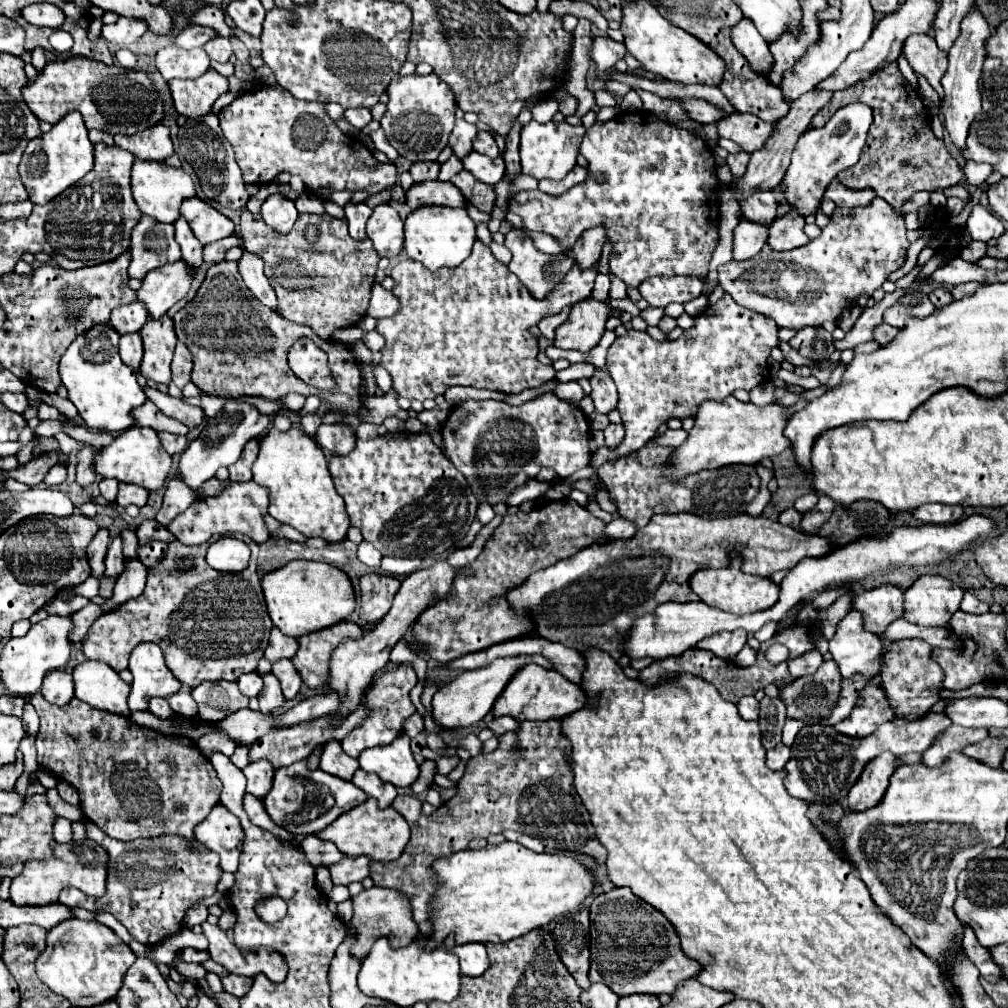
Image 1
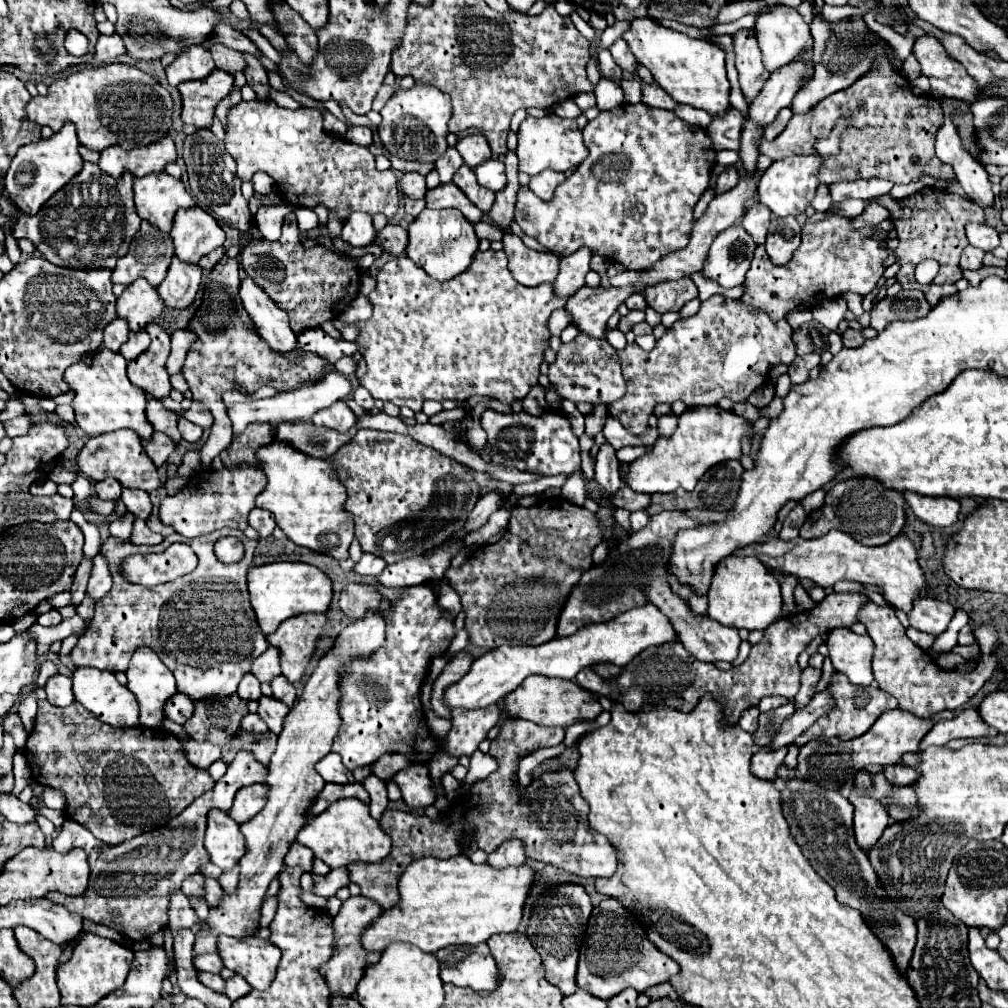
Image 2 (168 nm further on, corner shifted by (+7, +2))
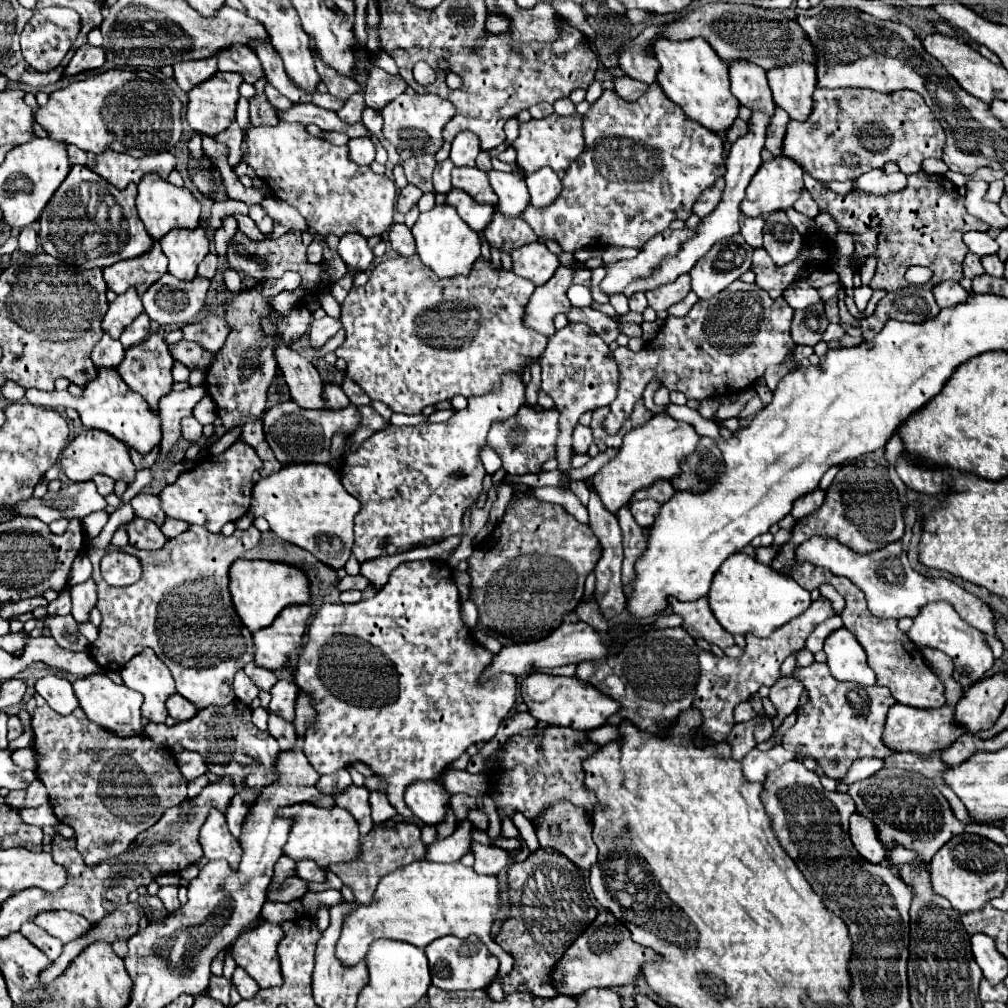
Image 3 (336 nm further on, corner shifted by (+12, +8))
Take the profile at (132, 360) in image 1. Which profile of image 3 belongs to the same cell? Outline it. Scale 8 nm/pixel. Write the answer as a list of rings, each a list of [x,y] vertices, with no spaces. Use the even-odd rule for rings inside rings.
[[[140,313],[140,315],[130,323],[130,327],[126,327],[126,331],[122,333],[120,341],[122,341],[124,347],[132,347],[132,345],[144,341],[144,339],[148,337],[148,333],[150,333],[150,317],[148,317],[146,313]]]

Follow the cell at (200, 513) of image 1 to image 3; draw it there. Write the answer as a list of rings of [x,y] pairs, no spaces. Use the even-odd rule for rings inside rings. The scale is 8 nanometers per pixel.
[[[236,441],[220,455],[210,455],[184,471],[172,485],[166,485],[160,493],[162,511],[168,517],[188,521],[190,525],[202,525],[212,533],[220,533],[222,525],[238,521],[250,510],[252,497],[252,473],[262,467],[258,453],[242,441]]]

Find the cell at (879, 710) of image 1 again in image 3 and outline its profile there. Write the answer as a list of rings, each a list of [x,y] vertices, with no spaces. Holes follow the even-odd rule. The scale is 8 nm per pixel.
[[[812,663],[810,667],[800,667],[792,673],[792,677],[800,681],[802,687],[806,687],[808,703],[798,709],[796,723],[784,733],[782,745],[788,751],[816,757],[824,775],[830,779],[842,779],[850,769],[852,761],[860,757],[868,755],[886,759],[892,755],[892,751],[884,745],[882,733],[886,713],[896,703],[896,699],[886,687],[862,687],[856,683],[836,681],[830,675],[826,663]],[[834,759],[838,761],[838,765],[832,765]]]

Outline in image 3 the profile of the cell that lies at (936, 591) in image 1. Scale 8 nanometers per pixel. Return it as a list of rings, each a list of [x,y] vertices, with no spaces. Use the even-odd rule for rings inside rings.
[[[928,603],[926,607],[922,607],[922,615],[918,615],[918,619],[914,619],[914,625],[908,631],[908,637],[918,647],[940,649],[946,655],[950,655],[956,665],[952,671],[952,677],[964,689],[968,689],[970,685],[980,681],[984,677],[984,673],[990,671],[994,665],[994,655],[984,639],[984,633],[970,627],[966,621],[962,621],[960,615],[954,611],[954,607],[950,607],[950,603]]]

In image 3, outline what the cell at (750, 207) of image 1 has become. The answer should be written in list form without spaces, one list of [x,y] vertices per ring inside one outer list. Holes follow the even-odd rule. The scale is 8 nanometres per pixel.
[[[744,219],[742,221],[742,237],[750,247],[762,247],[762,227],[764,227],[764,219]]]

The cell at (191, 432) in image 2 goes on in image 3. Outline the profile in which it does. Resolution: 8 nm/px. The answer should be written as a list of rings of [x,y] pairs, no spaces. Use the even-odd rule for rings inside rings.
[[[194,417],[182,419],[182,437],[190,443],[198,443],[202,439],[202,425]]]

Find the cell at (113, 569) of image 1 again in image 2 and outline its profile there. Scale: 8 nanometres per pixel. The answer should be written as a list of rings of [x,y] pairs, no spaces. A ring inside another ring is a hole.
[[[97,553],[95,559],[93,559],[93,571],[91,571],[91,577],[89,577],[89,585],[87,585],[87,593],[99,601],[101,597],[107,595],[107,591],[111,589],[111,573],[109,573],[109,565],[107,565],[107,559]]]

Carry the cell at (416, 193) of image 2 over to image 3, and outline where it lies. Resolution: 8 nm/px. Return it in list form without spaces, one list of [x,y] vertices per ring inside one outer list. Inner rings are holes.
[[[406,185],[406,187],[400,189],[400,193],[398,193],[398,211],[406,215],[406,213],[418,203],[420,197],[422,197],[422,191],[420,191],[418,187]]]

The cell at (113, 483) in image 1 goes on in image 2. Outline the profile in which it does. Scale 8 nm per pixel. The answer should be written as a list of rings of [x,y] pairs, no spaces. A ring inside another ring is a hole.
[[[103,479],[95,483],[95,495],[99,499],[119,499],[121,497],[121,485],[115,479]]]

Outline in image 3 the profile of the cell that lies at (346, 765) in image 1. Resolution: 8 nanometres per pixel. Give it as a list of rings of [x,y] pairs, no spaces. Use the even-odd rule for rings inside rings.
[[[340,769],[336,775],[322,775],[318,781],[318,789],[330,797],[334,797],[336,793],[342,793],[350,785],[352,785],[352,779],[346,769]]]

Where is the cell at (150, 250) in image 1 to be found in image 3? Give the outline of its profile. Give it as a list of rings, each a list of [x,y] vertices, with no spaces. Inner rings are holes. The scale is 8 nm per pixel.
[[[158,241],[154,247],[138,257],[128,261],[118,261],[104,269],[104,279],[108,289],[112,289],[116,295],[124,293],[126,289],[134,287],[138,295],[142,295],[152,283],[156,283],[168,269],[166,255],[162,255],[162,249],[158,247]]]

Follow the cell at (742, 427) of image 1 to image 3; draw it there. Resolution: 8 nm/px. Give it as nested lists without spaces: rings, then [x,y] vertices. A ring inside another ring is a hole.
[[[656,413],[646,425],[634,427],[630,433],[626,433],[626,439],[622,441],[616,457],[606,463],[596,475],[584,479],[588,489],[594,489],[598,497],[602,499],[602,505],[610,513],[618,513],[620,507],[628,505],[634,491],[650,487],[658,477],[672,479],[680,473],[680,463],[686,461],[686,457],[694,451],[698,443],[698,433],[690,423],[682,423],[672,419],[668,413]]]

